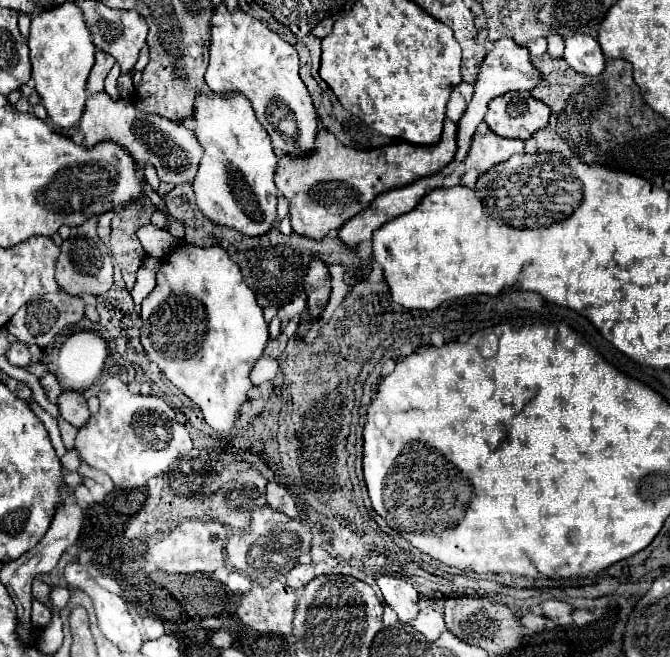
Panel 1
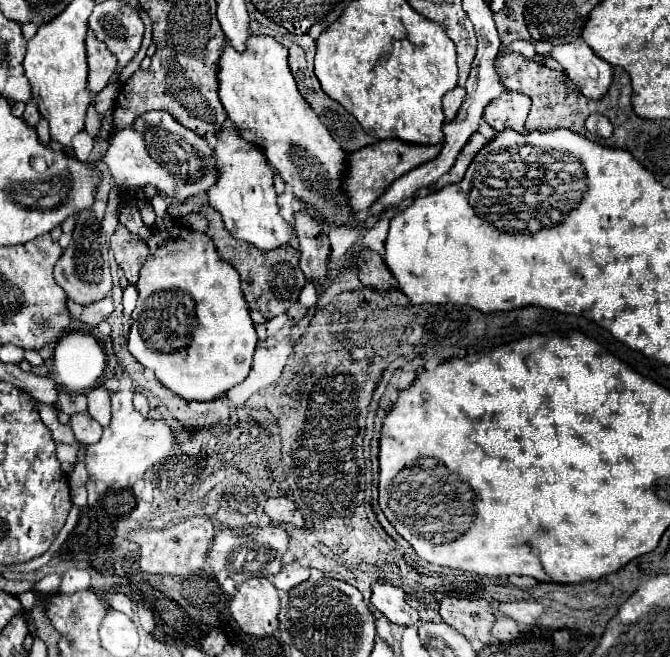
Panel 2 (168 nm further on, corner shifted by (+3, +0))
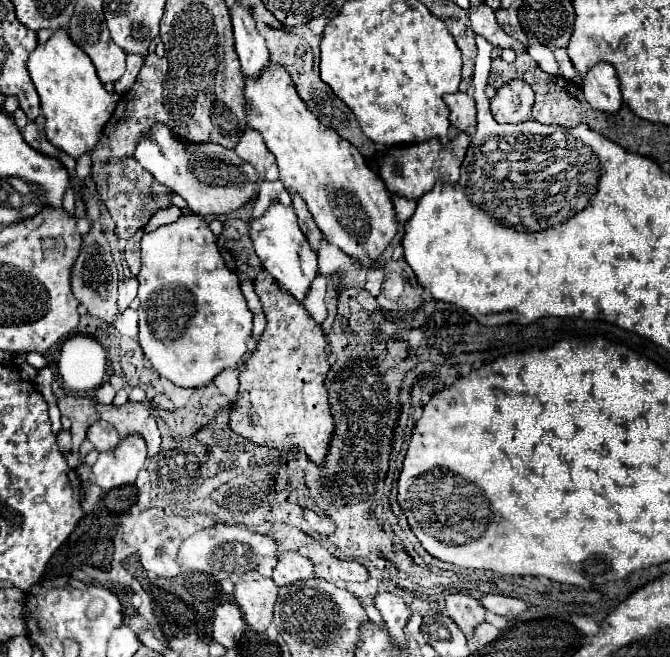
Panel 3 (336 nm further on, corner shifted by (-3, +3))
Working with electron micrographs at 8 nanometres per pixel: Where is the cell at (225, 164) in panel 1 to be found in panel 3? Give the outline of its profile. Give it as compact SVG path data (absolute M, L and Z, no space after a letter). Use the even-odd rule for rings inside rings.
M273 201L269 209L263 213L263 217L249 219L247 225L249 225L251 241L255 245L255 253L261 259L265 271L269 271L285 291L289 291L297 301L301 301L311 281L315 279L317 253L311 251L305 235L301 233L293 207L285 207L283 203Z

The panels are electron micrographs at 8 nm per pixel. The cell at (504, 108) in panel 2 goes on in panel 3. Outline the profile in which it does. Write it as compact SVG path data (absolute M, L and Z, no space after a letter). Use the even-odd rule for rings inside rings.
M515 79L497 89L491 99L491 113L497 123L523 123L531 117L535 95L527 83Z

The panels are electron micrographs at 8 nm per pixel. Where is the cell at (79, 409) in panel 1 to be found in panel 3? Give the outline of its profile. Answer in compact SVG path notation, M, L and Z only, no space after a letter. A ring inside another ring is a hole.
M99 421L87 429L87 439L95 445L97 451L111 451L113 447L117 447L121 437L117 435L117 431L109 423Z

